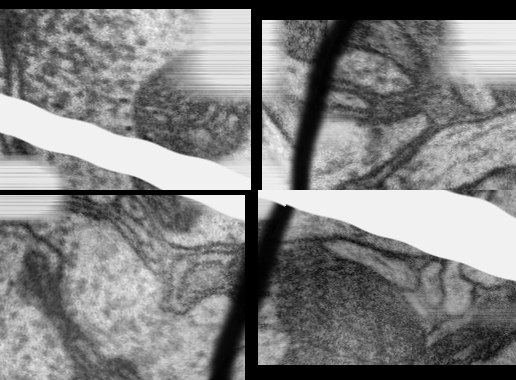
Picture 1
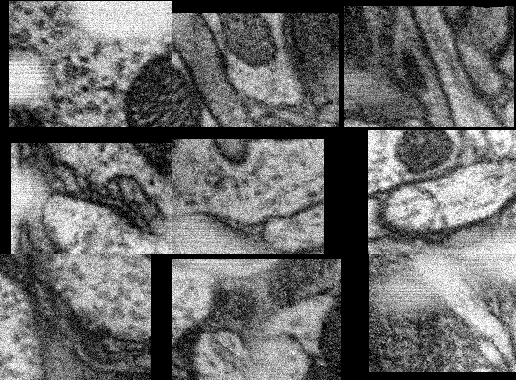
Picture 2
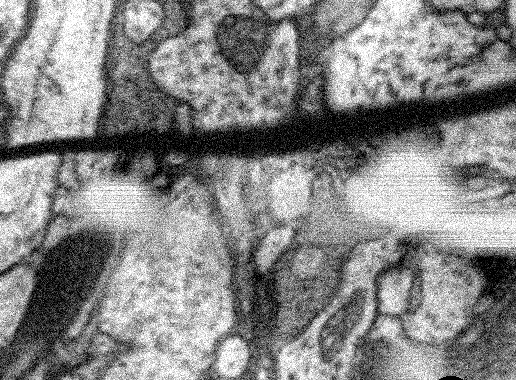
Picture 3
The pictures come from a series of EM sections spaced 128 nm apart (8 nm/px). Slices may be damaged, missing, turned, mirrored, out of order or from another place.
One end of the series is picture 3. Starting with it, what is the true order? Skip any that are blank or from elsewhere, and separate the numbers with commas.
3, 1, 2

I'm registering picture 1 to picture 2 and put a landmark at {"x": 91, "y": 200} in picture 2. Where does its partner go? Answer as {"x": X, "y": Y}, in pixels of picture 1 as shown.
{"x": 83, "y": 206}

